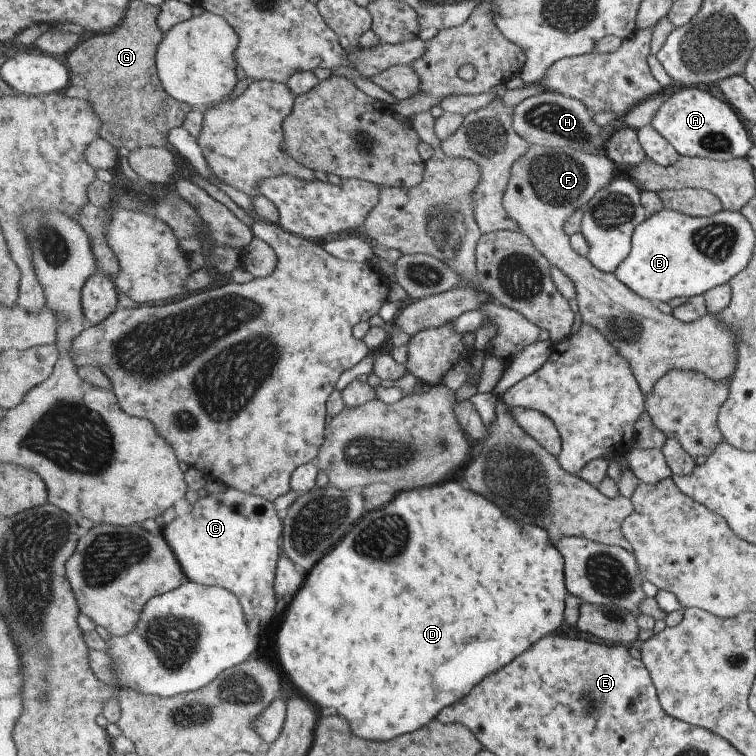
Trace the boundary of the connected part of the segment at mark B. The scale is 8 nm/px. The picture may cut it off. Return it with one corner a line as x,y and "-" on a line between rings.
662,208
648,215
648,219
636,228
632,238
632,252
615,274
625,286
653,303
667,302
671,298
689,298
727,283
732,276
743,270
751,256
753,245
753,229
740,211
721,208
711,216
690,217

